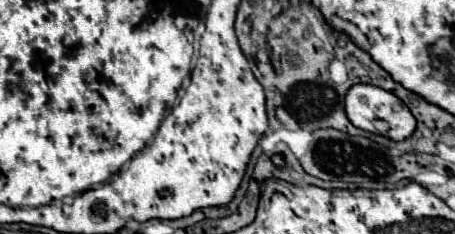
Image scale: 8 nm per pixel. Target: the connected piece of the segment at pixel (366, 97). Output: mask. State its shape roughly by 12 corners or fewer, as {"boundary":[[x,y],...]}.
{"boundary":[[353,85],[347,119],[369,133],[403,141],[415,117],[393,93]]}

